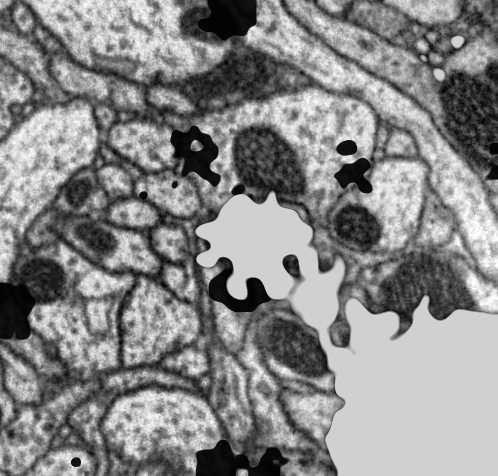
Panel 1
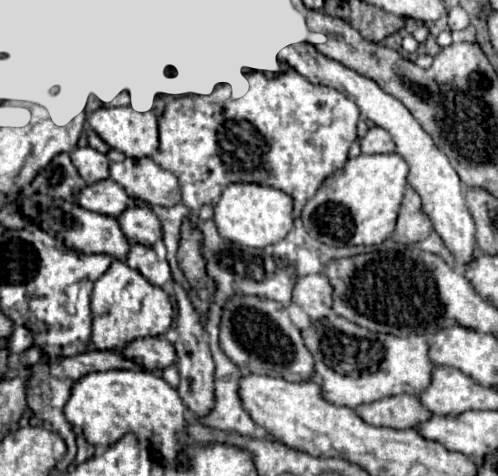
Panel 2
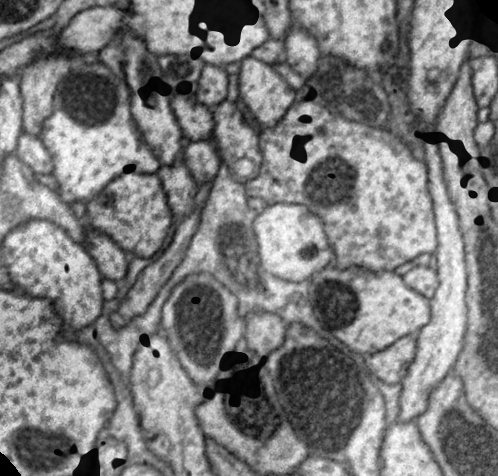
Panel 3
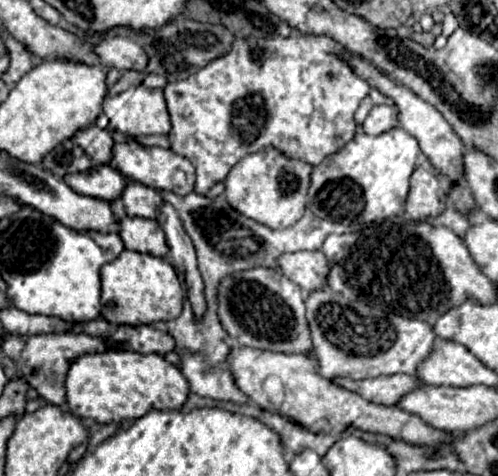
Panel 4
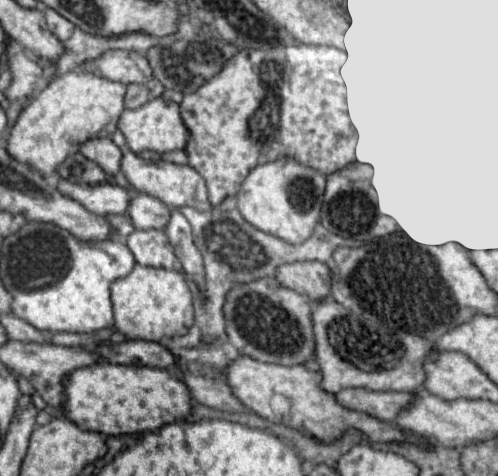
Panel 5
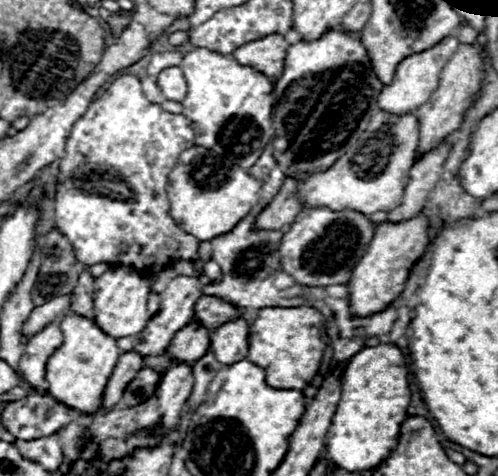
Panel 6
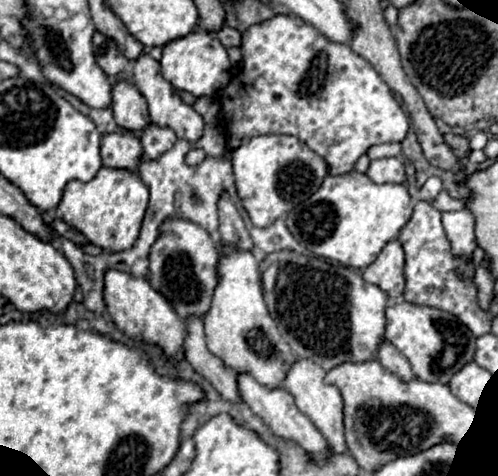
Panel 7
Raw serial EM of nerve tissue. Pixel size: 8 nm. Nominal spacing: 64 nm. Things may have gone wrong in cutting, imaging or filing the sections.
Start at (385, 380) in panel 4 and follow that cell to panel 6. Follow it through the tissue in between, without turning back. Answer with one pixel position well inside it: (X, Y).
(422, 178)

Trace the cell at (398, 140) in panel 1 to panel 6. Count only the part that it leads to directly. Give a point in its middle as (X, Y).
(174, 88)

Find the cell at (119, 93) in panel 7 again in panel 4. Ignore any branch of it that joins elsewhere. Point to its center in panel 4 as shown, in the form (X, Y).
(139, 201)

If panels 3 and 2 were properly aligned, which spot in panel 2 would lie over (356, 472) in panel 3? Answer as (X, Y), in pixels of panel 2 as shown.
(468, 319)

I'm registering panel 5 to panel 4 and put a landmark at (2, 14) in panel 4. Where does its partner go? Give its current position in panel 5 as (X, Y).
(15, 29)

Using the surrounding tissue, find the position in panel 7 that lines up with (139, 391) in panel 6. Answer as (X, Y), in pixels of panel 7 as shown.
(102, 55)

